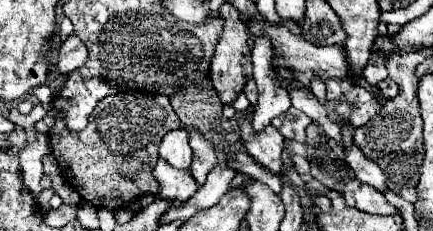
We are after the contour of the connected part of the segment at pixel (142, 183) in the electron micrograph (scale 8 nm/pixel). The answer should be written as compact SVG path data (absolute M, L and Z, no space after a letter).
M113 94L103 98L89 116L89 126L73 132L61 116L55 116L55 126L49 130L51 152L65 180L95 208L107 208L113 214L139 200L143 194L157 194L153 166L159 158L157 146L169 132L181 128L171 102L163 94Z

